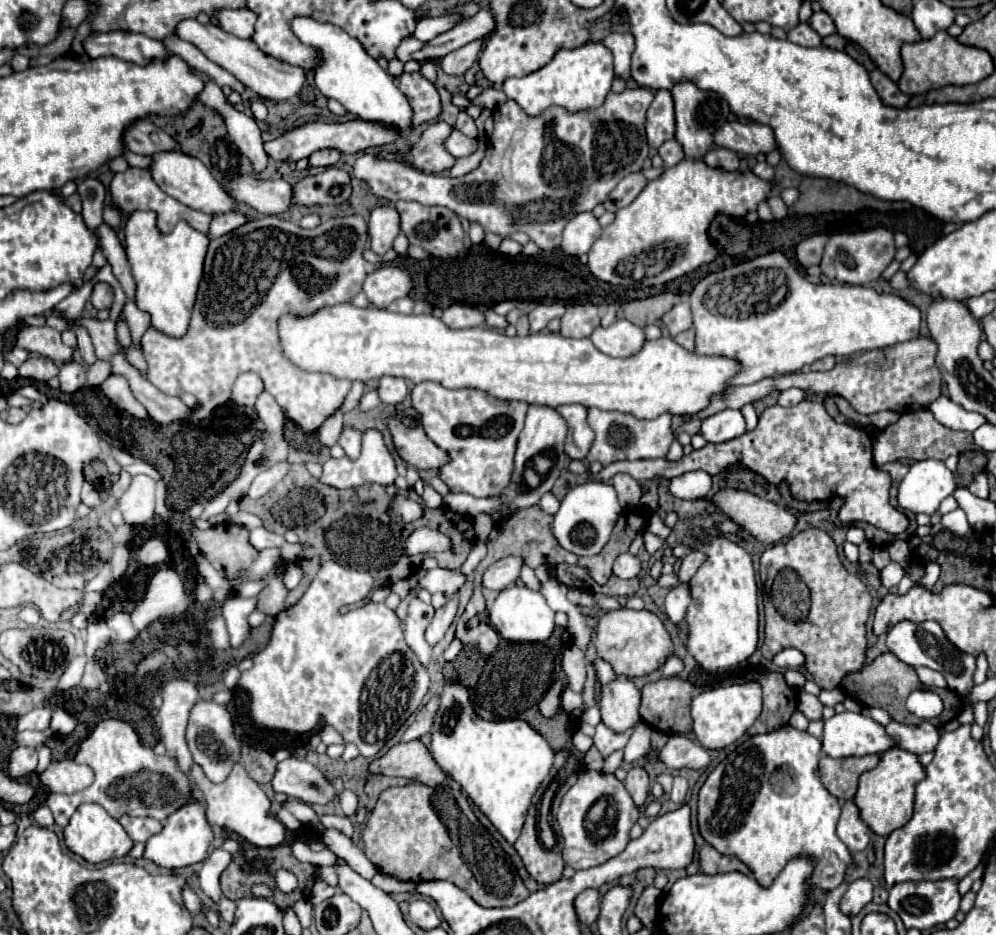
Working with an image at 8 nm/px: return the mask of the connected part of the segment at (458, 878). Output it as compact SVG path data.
M423 783L385 789L379 795L363 831L367 859L381 873L393 875L401 881L451 881L481 907L511 907L525 899L529 891L525 889L511 857L481 825L469 805L469 799L463 793L457 795L455 801L461 819L451 831L431 805L433 793L435 787Z

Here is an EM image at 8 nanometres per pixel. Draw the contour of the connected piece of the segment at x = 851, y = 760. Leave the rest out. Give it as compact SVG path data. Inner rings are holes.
M863 755L863 757L845 757L845 759L833 759L823 757L819 761L819 773L823 785L839 799L853 799L857 793L859 777L877 767L881 755Z

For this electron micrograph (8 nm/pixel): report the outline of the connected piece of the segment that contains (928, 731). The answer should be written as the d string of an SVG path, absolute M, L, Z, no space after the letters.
M891 721L885 727L885 731L889 737L895 739L897 747L905 751L913 751L917 755L933 751L939 741L939 731L929 721L923 721L921 725L905 725L905 723Z

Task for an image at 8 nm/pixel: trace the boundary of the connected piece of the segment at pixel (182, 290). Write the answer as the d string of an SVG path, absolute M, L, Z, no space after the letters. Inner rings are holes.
M133 211L125 219L125 229L123 229L125 231L125 253L129 259L135 283L137 283L135 303L139 309L143 309L151 315L151 325L155 329L159 329L171 337L181 337L181 335L185 335L187 325L189 325L189 315L191 315L191 309L195 303L199 279L203 275L203 259L205 259L205 253L209 247L209 237L195 231L185 221L177 223L171 233L161 233L155 223L157 223L155 211Z

